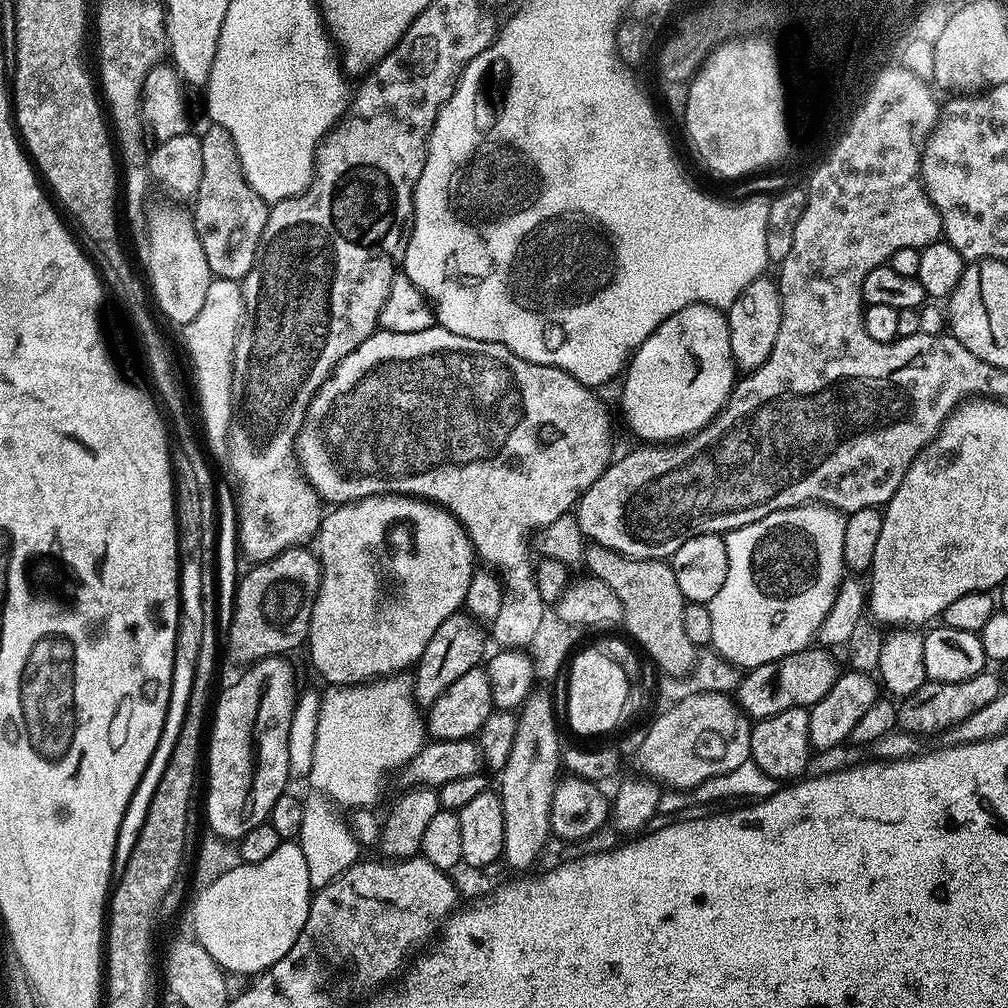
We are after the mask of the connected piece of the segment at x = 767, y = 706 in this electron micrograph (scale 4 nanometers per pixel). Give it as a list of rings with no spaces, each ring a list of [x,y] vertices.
[[[812,646],[803,652],[795,652],[774,662],[765,662],[762,666],[745,671],[739,688],[734,692],[737,705],[753,721],[764,720],[767,716],[782,714],[782,710],[791,708],[811,708],[834,686],[838,667],[832,661],[833,654],[820,646]]]

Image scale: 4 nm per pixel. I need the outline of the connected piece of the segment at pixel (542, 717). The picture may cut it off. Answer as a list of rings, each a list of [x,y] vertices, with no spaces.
[[[535,700],[519,709],[518,735],[510,749],[510,758],[506,758],[506,766],[498,772],[498,791],[504,819],[502,860],[512,868],[530,867],[539,858],[544,843],[550,840],[550,806],[561,775],[559,772],[562,772],[562,743],[556,733],[556,716],[546,701]]]

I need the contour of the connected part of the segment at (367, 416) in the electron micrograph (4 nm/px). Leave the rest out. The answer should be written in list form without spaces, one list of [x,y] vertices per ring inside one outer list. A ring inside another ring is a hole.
[[[439,326],[418,330],[418,334],[394,334],[377,330],[370,338],[366,338],[366,342],[362,342],[353,352],[340,359],[340,363],[325,382],[326,391],[316,399],[316,404],[307,401],[307,411],[303,413],[302,420],[307,422],[308,432],[297,431],[294,445],[294,456],[298,461],[299,471],[306,474],[307,483],[311,484],[321,501],[330,500],[331,505],[339,506],[350,504],[353,500],[365,500],[368,496],[395,494],[417,496],[432,505],[439,505],[464,528],[479,563],[481,560],[484,563],[481,565],[487,566],[499,577],[503,592],[497,618],[516,616],[520,600],[528,600],[530,596],[539,594],[538,582],[535,581],[533,571],[534,548],[531,543],[528,545],[528,539],[532,540],[537,530],[550,526],[555,519],[571,513],[580,495],[608,469],[608,465],[614,459],[612,426],[603,402],[596,397],[599,395],[554,365],[542,366],[526,362],[526,358],[518,358],[518,354],[506,350],[506,346],[497,344],[495,340],[462,338],[462,334]]]

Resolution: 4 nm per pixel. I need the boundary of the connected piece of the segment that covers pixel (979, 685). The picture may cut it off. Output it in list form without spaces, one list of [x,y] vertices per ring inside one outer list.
[[[991,670],[974,674],[974,678],[966,678],[966,682],[934,682],[928,680],[912,696],[907,697],[898,708],[898,724],[905,732],[911,732],[917,737],[943,734],[949,728],[970,718],[970,714],[982,710],[989,702],[994,702],[1002,691],[1002,684]]]

